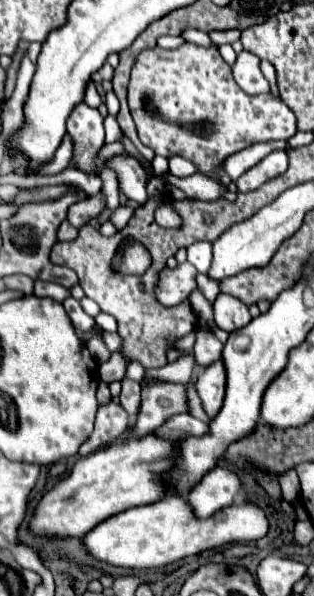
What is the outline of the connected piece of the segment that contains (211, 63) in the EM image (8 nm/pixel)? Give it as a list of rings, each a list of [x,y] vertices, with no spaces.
[[[184,43],[172,51],[160,47],[142,51],[132,67],[132,77],[128,85],[128,105],[138,129],[138,137],[146,147],[150,147],[156,155],[162,157],[184,157],[196,165],[198,173],[214,181],[220,181],[216,169],[222,169],[224,161],[230,155],[262,141],[288,141],[298,131],[296,117],[282,99],[274,97],[272,93],[246,95],[234,83],[234,77],[230,75],[230,65],[220,57],[218,47],[200,47],[194,43]]]

